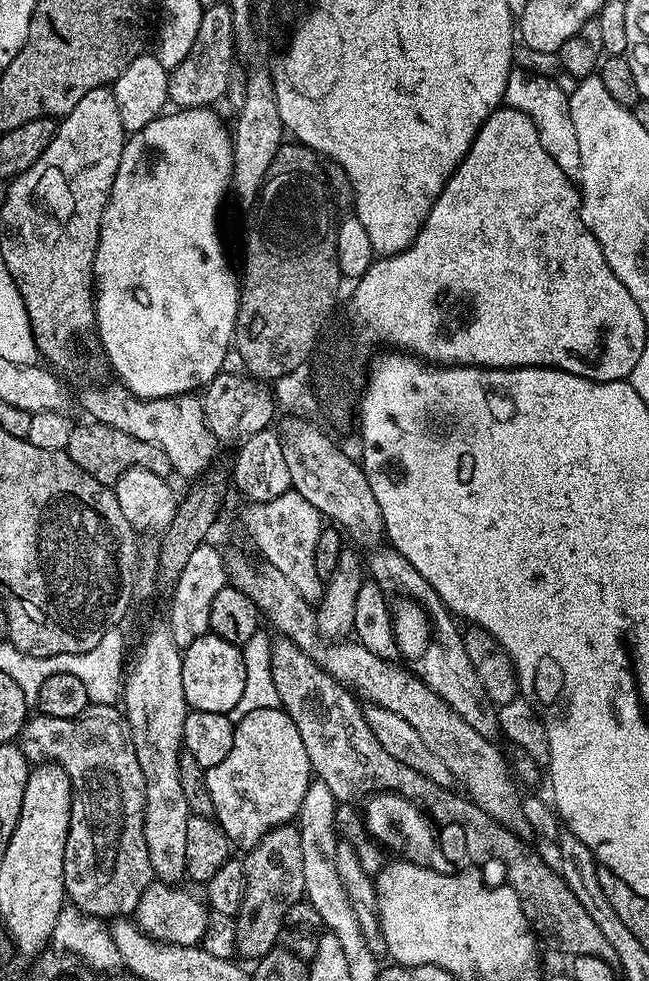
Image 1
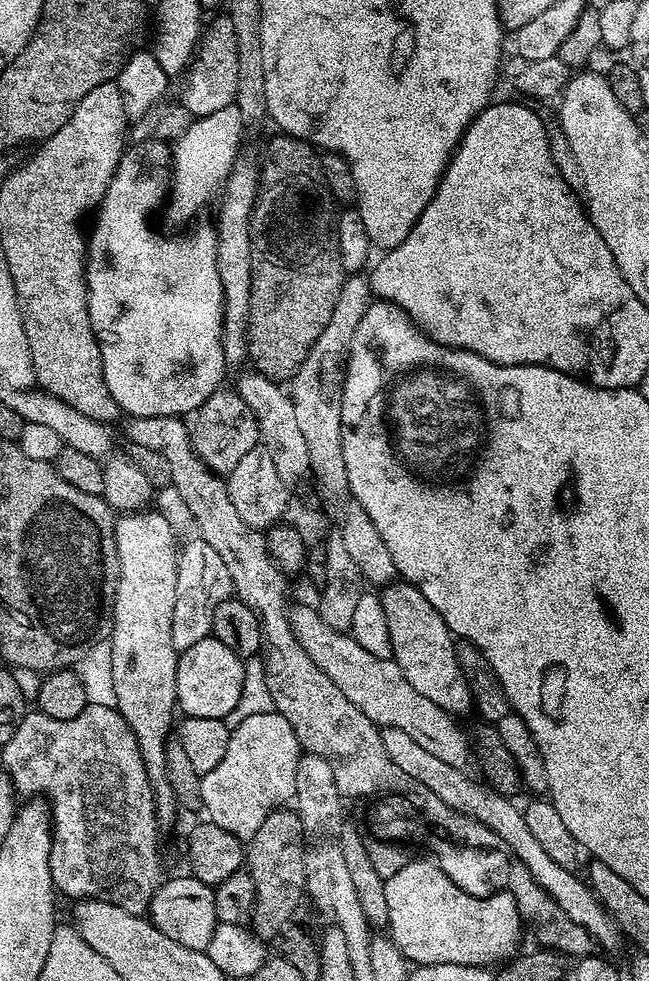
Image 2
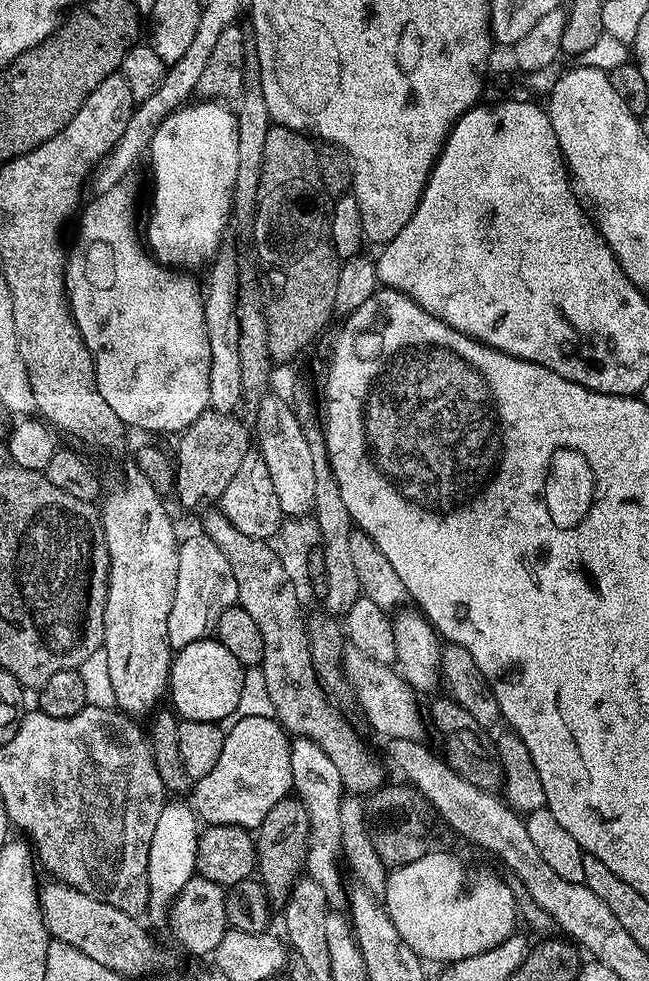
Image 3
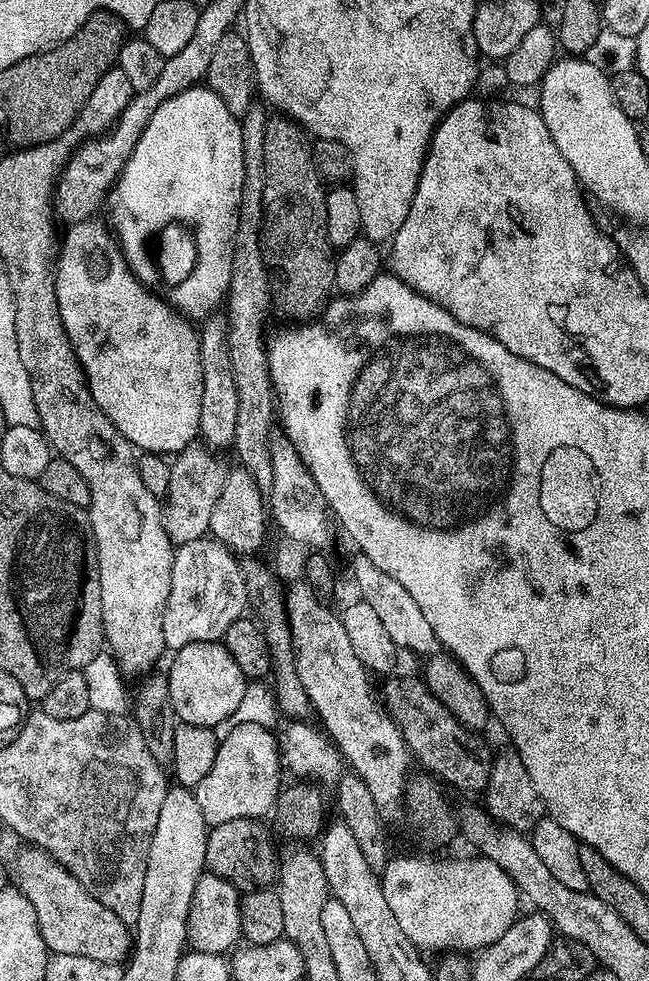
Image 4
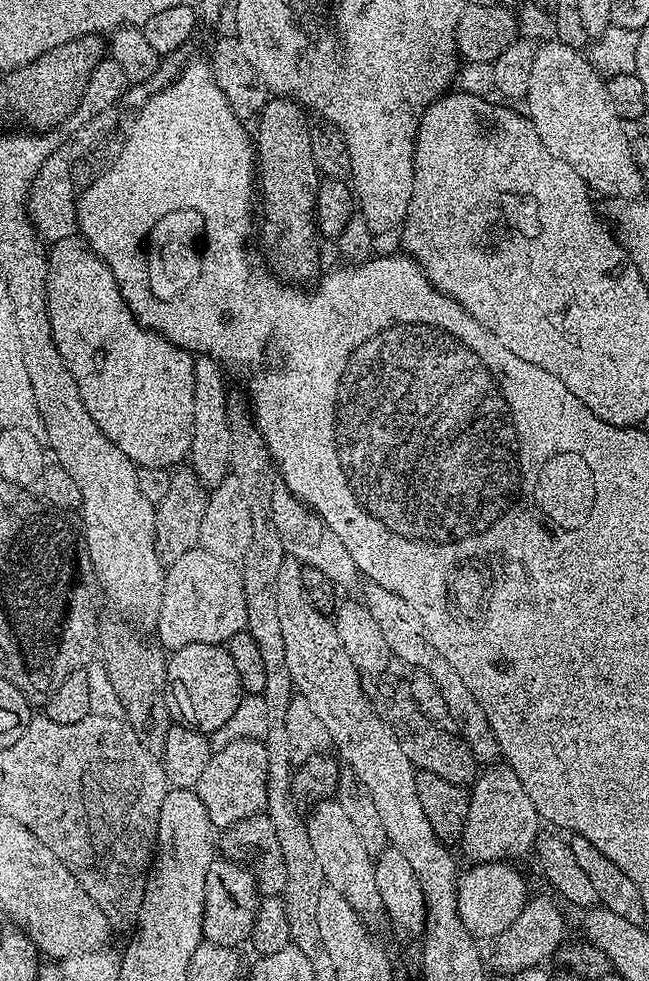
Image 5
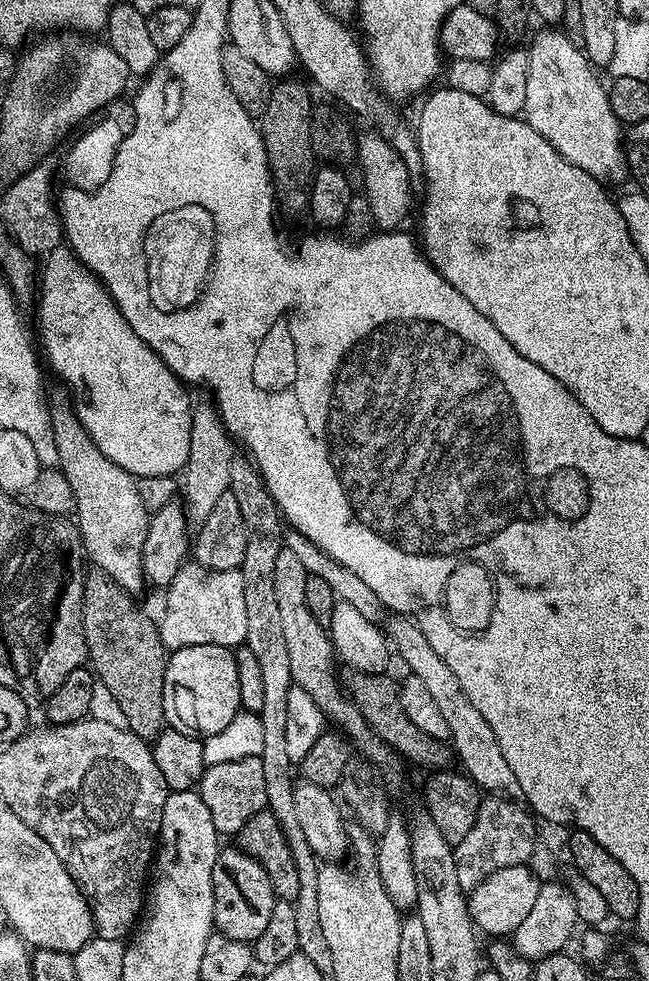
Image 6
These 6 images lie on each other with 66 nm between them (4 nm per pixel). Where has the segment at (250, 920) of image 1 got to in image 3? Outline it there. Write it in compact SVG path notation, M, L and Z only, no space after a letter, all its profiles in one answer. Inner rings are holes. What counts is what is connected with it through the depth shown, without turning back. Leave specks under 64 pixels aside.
M292 794L279 800L274 810L270 810L270 814L262 818L259 828L255 829L256 867L259 879L268 892L269 901L283 902L288 899L292 885L305 867L304 856L308 852L309 834L310 814L306 814L306 806Z

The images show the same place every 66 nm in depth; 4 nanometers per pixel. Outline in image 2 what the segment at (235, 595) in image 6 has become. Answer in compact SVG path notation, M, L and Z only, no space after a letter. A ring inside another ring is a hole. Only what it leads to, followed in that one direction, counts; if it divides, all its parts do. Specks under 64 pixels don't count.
M193 538L188 545L181 547L176 562L178 586L174 598L174 622L170 630L170 638L174 642L177 653L182 653L194 642L202 642L202 638L212 635L214 610L218 610L218 602L229 599L233 595L230 570L226 570L220 555L214 546L199 538Z

